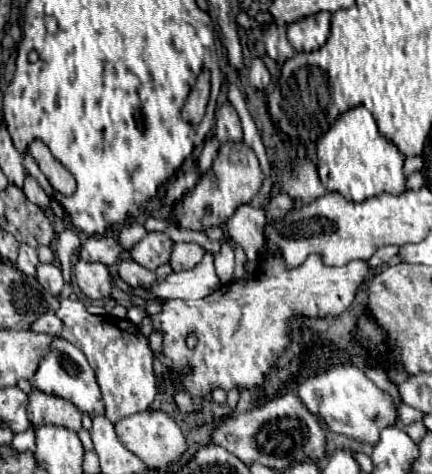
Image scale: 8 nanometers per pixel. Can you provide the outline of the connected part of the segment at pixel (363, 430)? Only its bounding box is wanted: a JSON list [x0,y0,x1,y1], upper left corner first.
[296,366,398,444]

